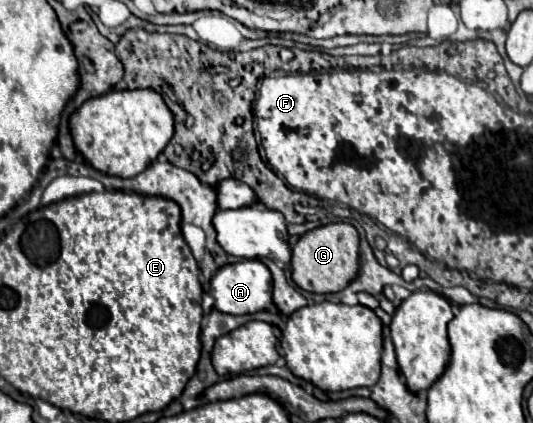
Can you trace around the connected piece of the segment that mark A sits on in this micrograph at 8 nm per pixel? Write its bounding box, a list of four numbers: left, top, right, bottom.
[211,260,271,314]

